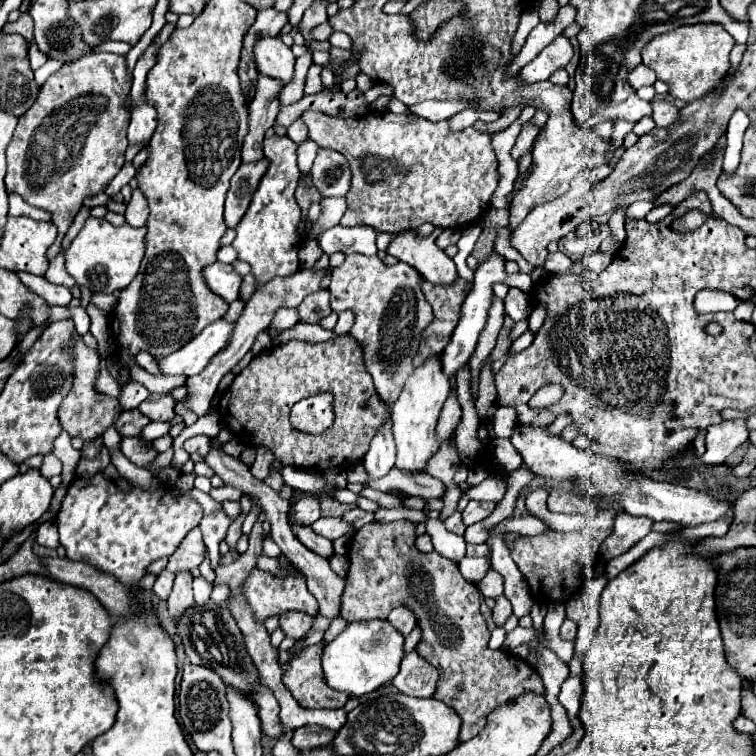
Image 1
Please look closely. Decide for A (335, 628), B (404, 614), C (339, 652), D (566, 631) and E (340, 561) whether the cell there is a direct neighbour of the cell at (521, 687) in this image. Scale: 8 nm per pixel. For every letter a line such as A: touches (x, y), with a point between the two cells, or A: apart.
A: touches (343, 618)
B: touches (405, 607)
C: touches (367, 619)
D: apart
E: touches (349, 566)

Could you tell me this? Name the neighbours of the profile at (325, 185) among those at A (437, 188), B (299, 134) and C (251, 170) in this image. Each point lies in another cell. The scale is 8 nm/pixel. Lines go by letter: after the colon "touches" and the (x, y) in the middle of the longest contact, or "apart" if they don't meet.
A: touches (348, 164)
B: apart
C: apart

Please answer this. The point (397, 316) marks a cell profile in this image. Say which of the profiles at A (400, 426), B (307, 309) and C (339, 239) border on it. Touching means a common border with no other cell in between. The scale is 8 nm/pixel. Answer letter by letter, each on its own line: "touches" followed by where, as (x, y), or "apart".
A: touches (402, 387)
B: touches (329, 300)
C: touches (361, 253)

